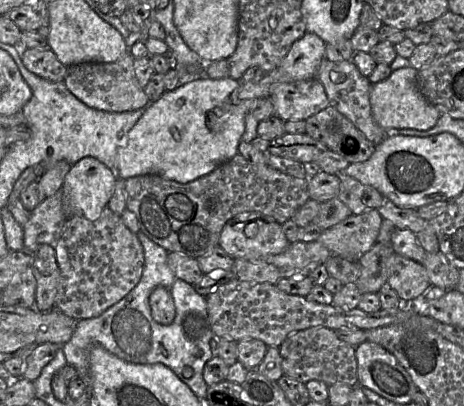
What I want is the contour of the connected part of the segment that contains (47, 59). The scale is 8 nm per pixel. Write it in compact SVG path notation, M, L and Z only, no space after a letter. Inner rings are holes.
M50 48L21 50L22 62L30 72L51 82L64 81L67 67Z

